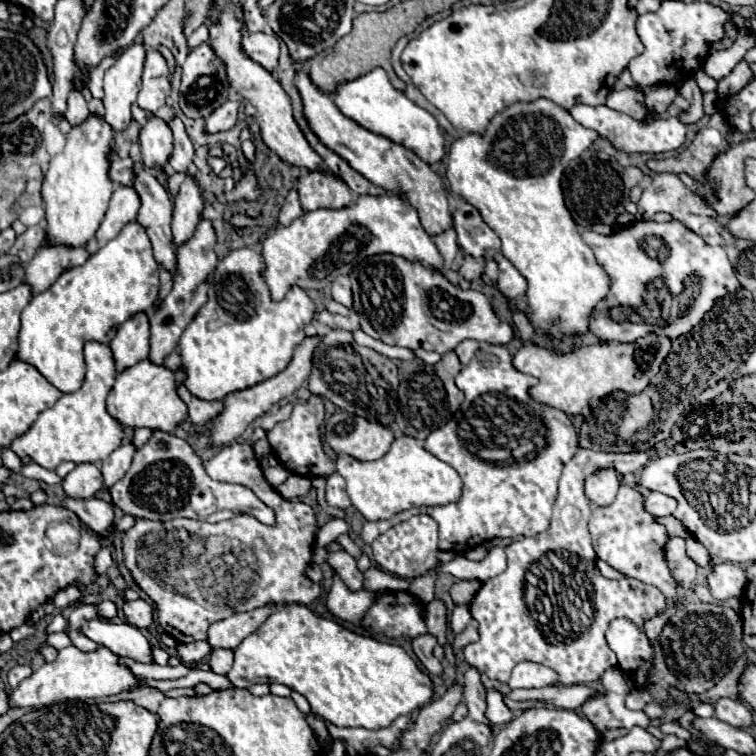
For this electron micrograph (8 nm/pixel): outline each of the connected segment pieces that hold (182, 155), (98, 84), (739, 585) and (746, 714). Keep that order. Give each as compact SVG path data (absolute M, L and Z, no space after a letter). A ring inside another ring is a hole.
M177 117L169 121L169 127L173 131L173 155L169 159L169 165L177 173L187 173L193 167L193 143L189 141L183 123Z
M117 53L101 59L101 63L97 67L89 69L89 89L91 89L93 97L103 99L103 73L115 63L115 59L117 59Z
M721 563L721 565L715 565L713 571L709 573L707 577L709 581L709 589L713 593L715 599L731 599L731 597L739 597L747 579L745 579L745 573L733 565L733 563Z
M719 699L715 703L715 717L741 729L747 729L751 725L751 711L737 699Z

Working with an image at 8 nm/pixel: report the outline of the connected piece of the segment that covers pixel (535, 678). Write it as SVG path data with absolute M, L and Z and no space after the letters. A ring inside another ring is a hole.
M521 661L515 665L509 687L519 689L519 687L545 687L545 685L557 685L557 673L541 663L533 661Z

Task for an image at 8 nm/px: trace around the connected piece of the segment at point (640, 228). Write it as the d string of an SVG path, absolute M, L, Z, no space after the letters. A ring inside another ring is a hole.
M675 219L669 223L635 221L631 225L619 227L611 235L585 231L583 241L593 249L597 263L607 271L611 279L609 295L601 303L597 303L597 307L589 315L589 331L601 341L633 343L647 333L657 333L675 339L691 331L693 325L697 325L703 315L711 311L717 299L741 287L725 249L707 245L699 235L695 235ZM657 277L663 279L673 297L683 295L685 289L695 289L693 301L687 305L685 313L679 315L675 321L667 323L665 327L645 321L645 287Z

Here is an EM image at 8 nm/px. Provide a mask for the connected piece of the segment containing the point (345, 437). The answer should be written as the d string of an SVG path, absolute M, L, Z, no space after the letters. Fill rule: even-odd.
M339 411L325 423L325 439L339 455L345 453L359 461L375 461L389 451L395 433L391 427L381 427L381 423Z

